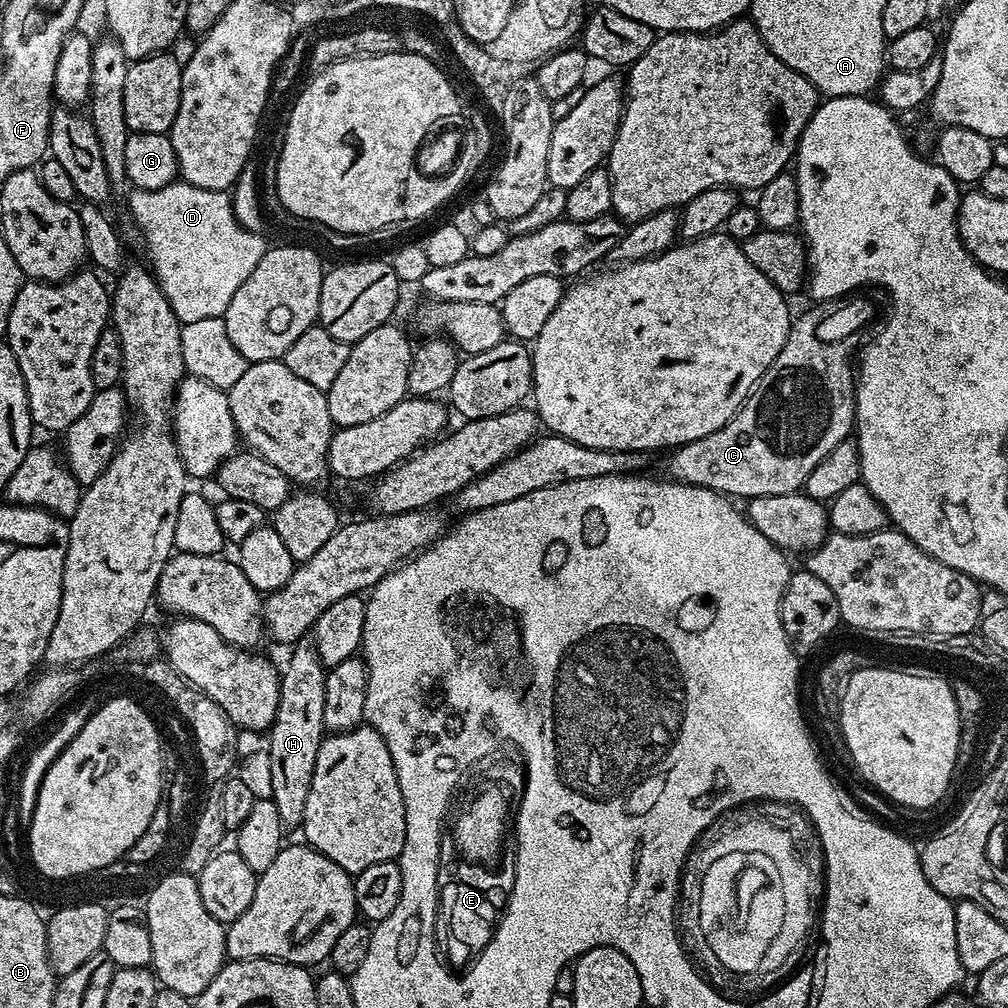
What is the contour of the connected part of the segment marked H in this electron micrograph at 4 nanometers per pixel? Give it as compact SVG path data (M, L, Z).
M297 643L291 652L288 665L282 668L280 701L272 727L266 732L266 749L270 756L270 777L273 783L271 799L274 806L278 806L278 814L285 826L300 826L304 822L306 794L310 794L314 762L318 758L320 743L326 735L326 668L320 662L320 653L311 643Z

